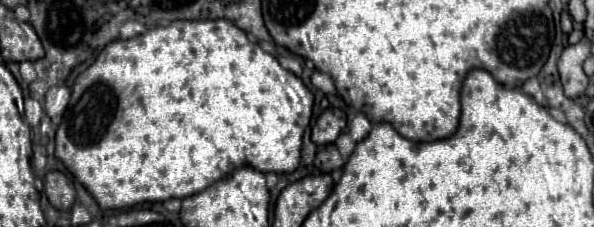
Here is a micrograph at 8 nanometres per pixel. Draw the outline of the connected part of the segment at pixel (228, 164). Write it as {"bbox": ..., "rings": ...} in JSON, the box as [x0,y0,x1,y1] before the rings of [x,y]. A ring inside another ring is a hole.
{"bbox":[56,19,314,209],"rings":[[[206,19],[206,21],[172,21],[168,27],[154,27],[154,29],[148,29],[146,33],[142,33],[142,35],[138,35],[138,37],[134,37],[134,39],[126,39],[126,41],[116,39],[116,41],[108,43],[108,45],[102,49],[102,53],[96,57],[96,61],[94,61],[84,73],[78,75],[78,79],[76,79],[76,83],[74,83],[74,87],[72,87],[70,105],[68,105],[64,117],[62,117],[62,123],[60,123],[58,129],[56,129],[56,157],[58,157],[58,159],[66,165],[66,169],[88,189],[88,193],[98,201],[98,205],[100,205],[102,209],[122,209],[122,207],[134,207],[134,205],[138,205],[138,203],[154,203],[154,201],[166,201],[166,199],[174,199],[174,197],[176,197],[176,199],[184,199],[184,197],[190,197],[190,195],[194,195],[194,193],[200,193],[202,189],[206,189],[206,185],[212,185],[214,181],[218,181],[218,177],[224,177],[226,173],[232,173],[236,167],[248,165],[248,167],[252,167],[252,169],[258,169],[260,173],[270,173],[270,171],[272,171],[272,173],[292,173],[292,171],[296,171],[296,167],[300,165],[302,135],[304,135],[304,129],[308,127],[310,117],[312,117],[312,103],[314,103],[314,97],[312,97],[312,93],[308,91],[308,87],[302,83],[302,79],[296,77],[292,71],[284,69],[284,67],[278,63],[278,59],[276,59],[274,55],[266,53],[258,43],[250,41],[250,39],[246,37],[246,33],[244,33],[242,29],[238,29],[234,23],[230,23],[230,21],[226,21],[226,19],[214,19],[214,21],[212,21],[212,19]]]}

